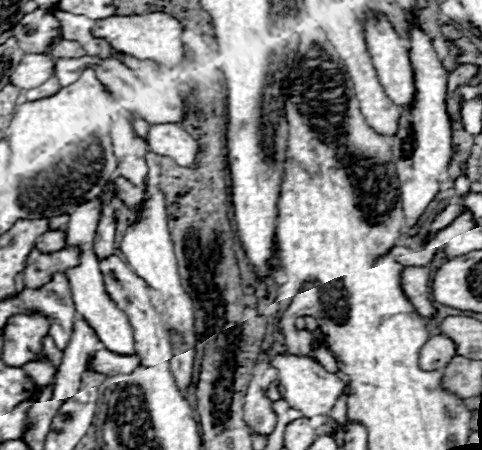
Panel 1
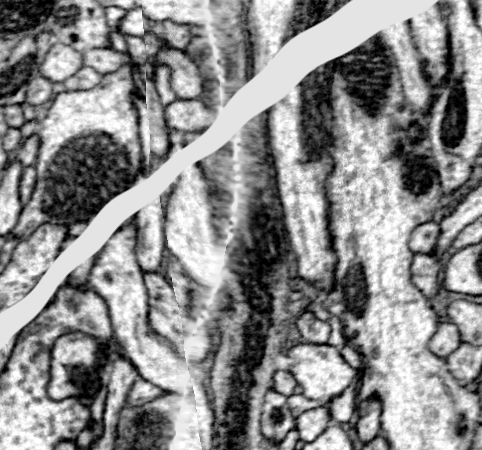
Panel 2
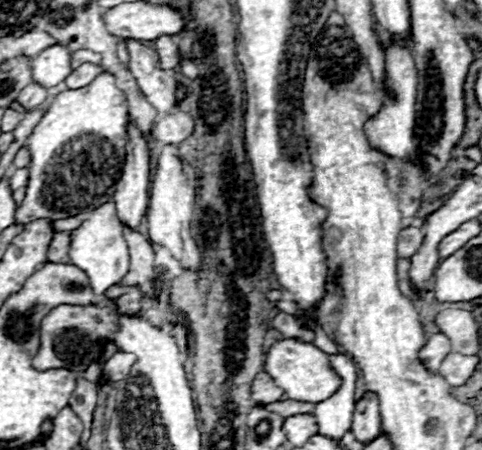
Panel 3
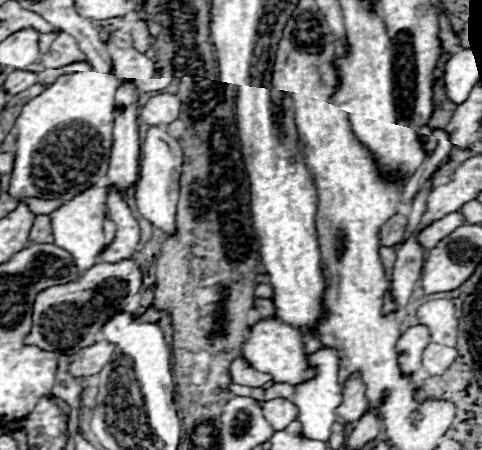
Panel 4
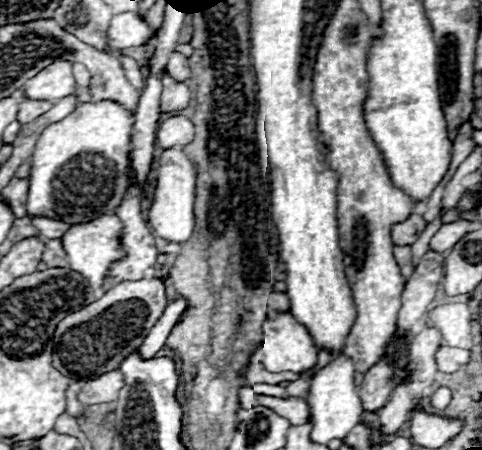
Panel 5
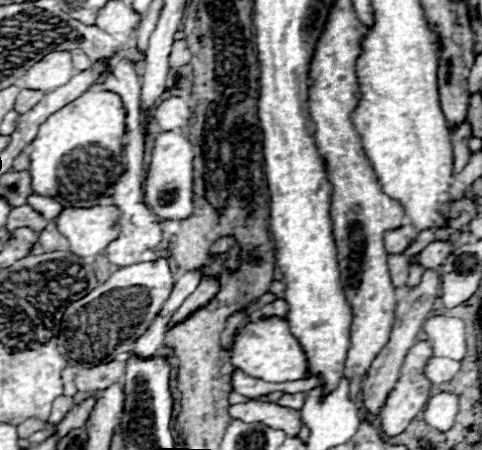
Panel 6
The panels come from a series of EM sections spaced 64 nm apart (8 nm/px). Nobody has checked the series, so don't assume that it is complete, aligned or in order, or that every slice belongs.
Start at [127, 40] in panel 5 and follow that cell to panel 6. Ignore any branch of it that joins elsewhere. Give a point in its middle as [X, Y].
[117, 17]

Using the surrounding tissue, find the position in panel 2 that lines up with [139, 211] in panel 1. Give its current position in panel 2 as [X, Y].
[178, 206]

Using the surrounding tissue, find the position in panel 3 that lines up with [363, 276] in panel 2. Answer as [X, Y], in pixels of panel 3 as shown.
[347, 279]

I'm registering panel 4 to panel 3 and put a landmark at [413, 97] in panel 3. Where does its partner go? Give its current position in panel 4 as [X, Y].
[386, 85]

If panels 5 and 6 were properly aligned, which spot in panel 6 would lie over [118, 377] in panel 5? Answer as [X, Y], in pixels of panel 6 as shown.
[120, 363]

